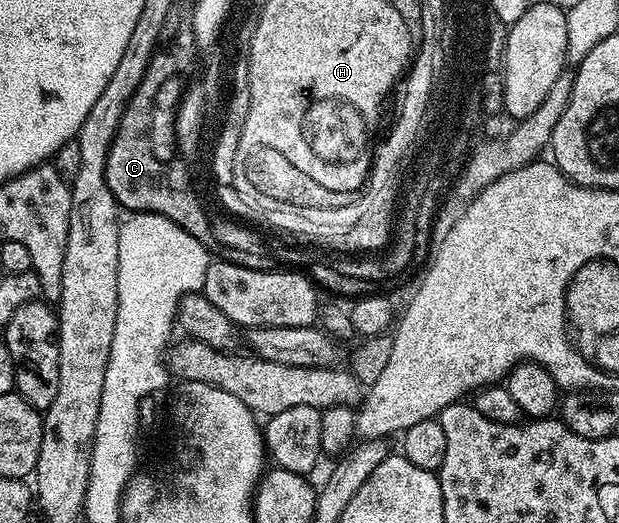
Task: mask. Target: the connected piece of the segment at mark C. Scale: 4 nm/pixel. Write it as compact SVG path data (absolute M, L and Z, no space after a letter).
M186 26L186 36L188 36L188 46L186 46L184 56L176 58L176 54L172 54L172 51L165 47L161 54L153 55L151 62L148 63L148 72L142 78L134 98L130 98L122 114L122 122L118 126L114 142L108 151L106 182L121 209L129 208L127 211L132 214L153 212L159 216L165 216L170 218L170 222L182 226L186 234L190 234L190 220L196 222L196 208L199 204L196 200L192 200L192 192L184 192L184 188L176 184L176 180L180 180L180 168L176 168L176 172L172 172L172 168L164 168L164 160L168 160L168 152L172 152L172 104L176 104L176 92L185 92L180 89L180 84L176 84L176 76L172 76L172 72L186 72L192 76L193 63L198 60L198 39L191 27Z

